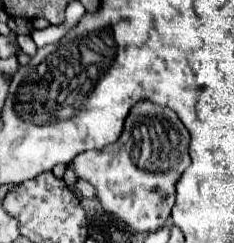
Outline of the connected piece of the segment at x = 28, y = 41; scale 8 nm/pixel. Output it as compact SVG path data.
M29 34L27 36L17 36L17 44L19 44L21 52L25 52L27 56L35 56L37 46L35 46L35 42L33 42L33 38Z

